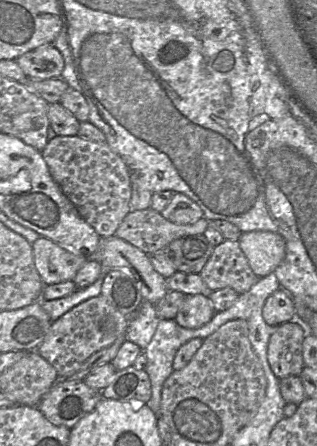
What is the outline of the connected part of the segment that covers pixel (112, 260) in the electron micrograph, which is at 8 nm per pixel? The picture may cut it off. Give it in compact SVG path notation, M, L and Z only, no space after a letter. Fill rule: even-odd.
M100 238L93 258L107 270L121 269L129 272L138 283L143 301L156 304L169 291L166 278L154 269L148 254L121 238Z

